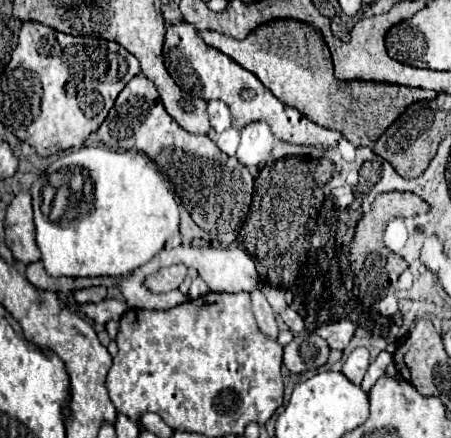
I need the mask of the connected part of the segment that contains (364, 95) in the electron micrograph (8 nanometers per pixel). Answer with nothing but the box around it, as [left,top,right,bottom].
[199,19,435,147]

